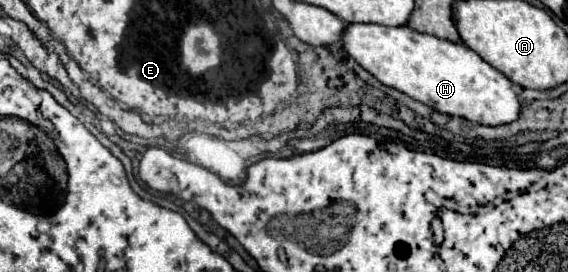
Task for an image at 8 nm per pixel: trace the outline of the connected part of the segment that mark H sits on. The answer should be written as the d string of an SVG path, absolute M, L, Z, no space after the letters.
M349 24L341 40L345 52L381 84L395 88L437 112L485 126L501 126L519 118L521 100L513 82L465 44L419 34L409 26L389 28L379 24Z

